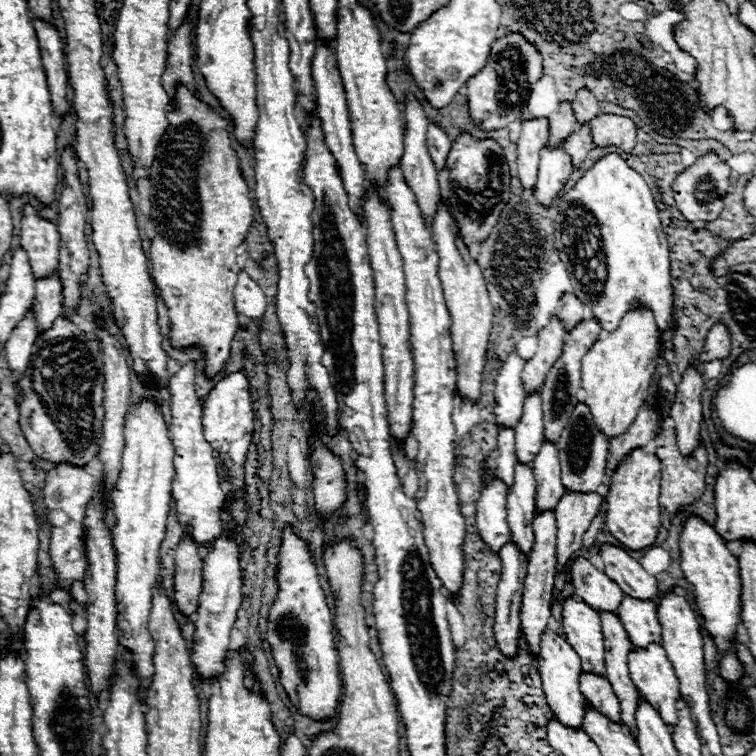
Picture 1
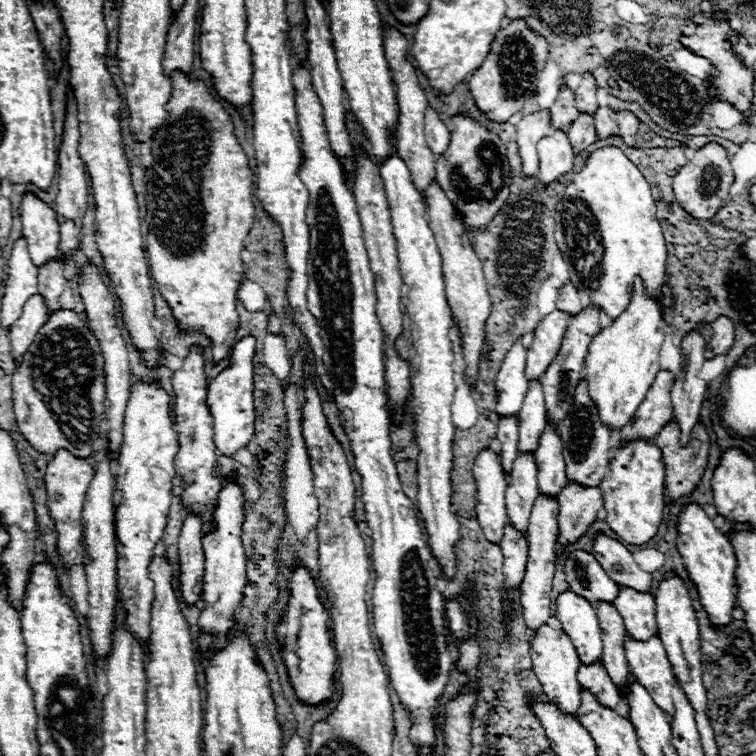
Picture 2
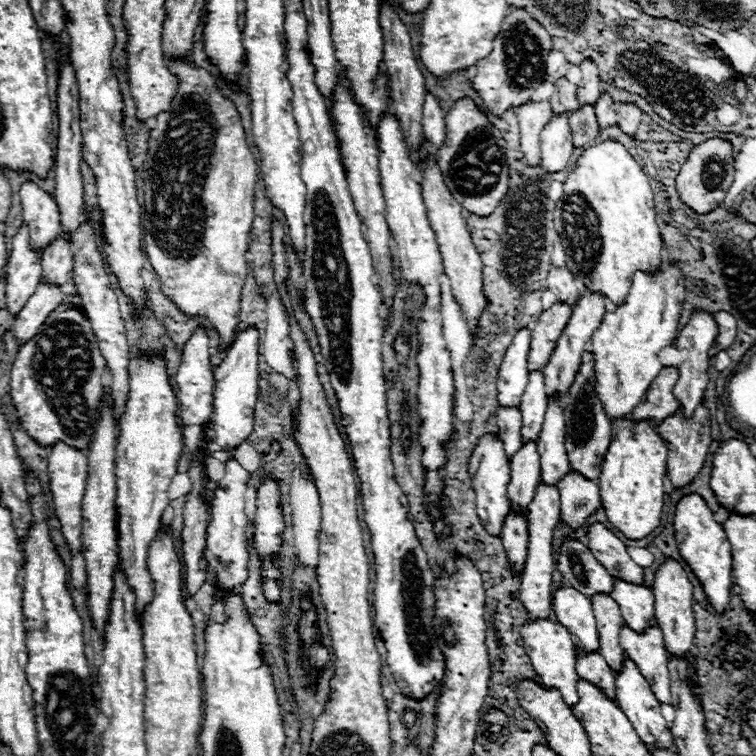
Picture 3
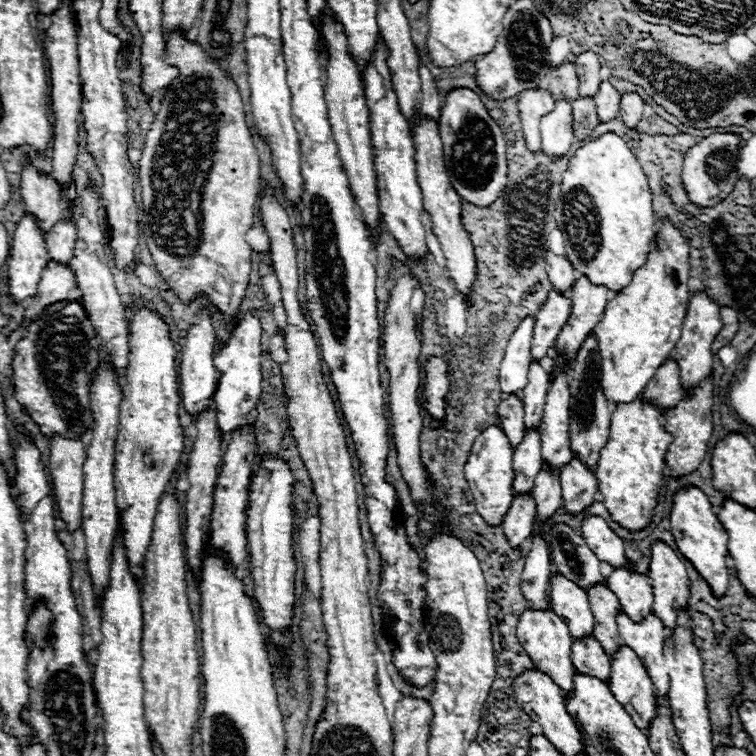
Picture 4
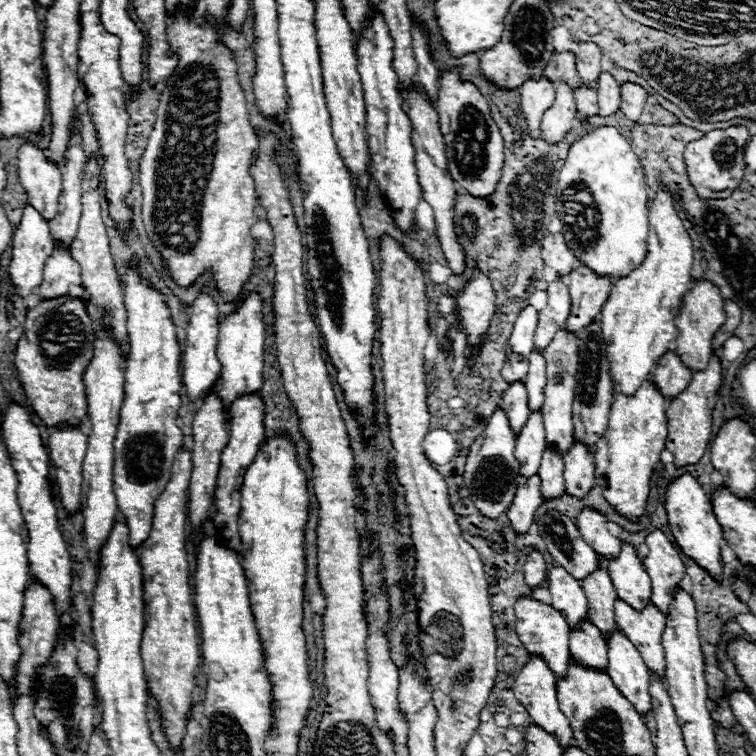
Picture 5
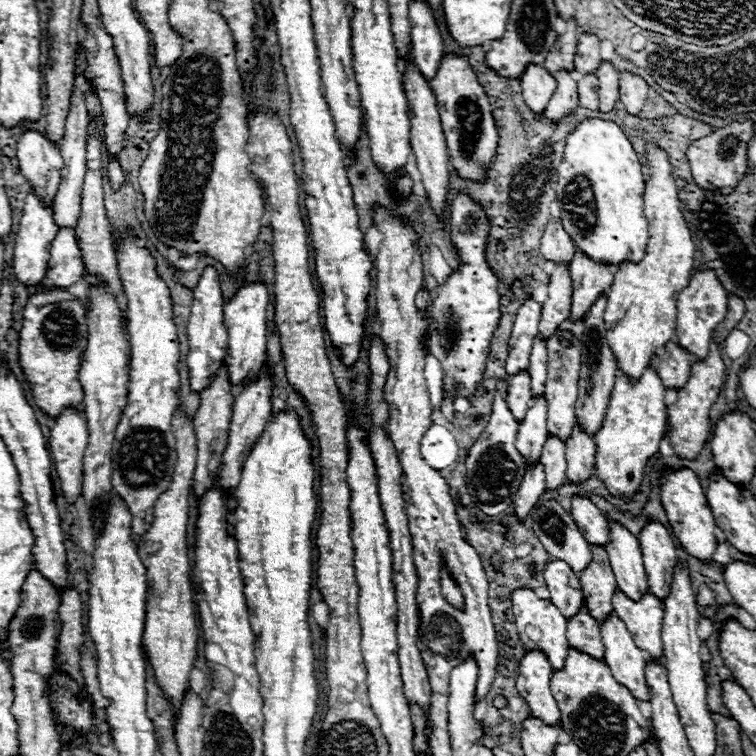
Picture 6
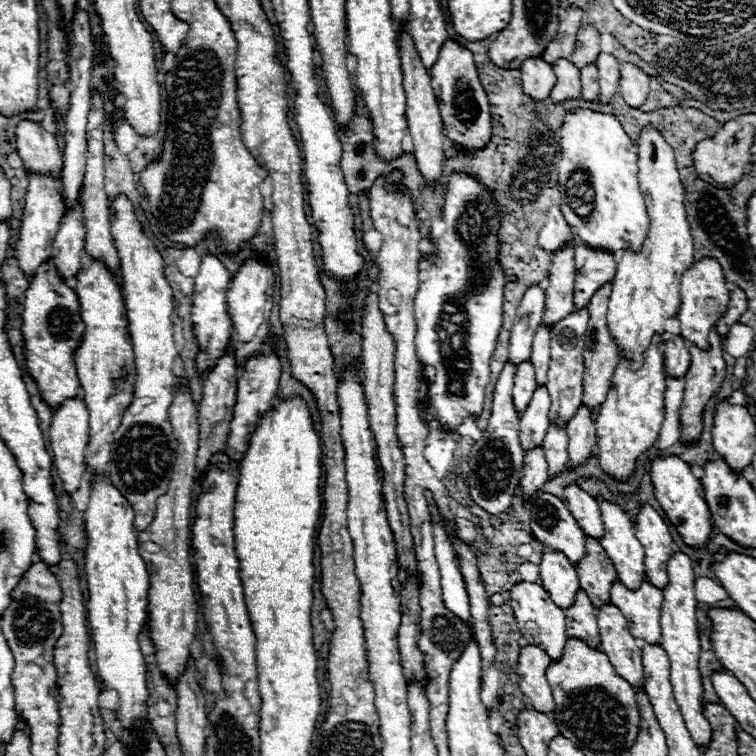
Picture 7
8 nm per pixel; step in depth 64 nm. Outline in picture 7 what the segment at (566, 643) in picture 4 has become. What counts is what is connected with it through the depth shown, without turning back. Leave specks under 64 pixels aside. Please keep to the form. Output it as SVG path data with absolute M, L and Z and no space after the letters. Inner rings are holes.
M520 582L520 584L514 584L512 586L512 592L510 592L510 606L514 610L514 616L516 616L516 622L520 626L520 632L524 636L524 640L528 644L536 644L536 646L542 646L542 650L546 650L546 654L552 658L552 660L558 660L562 650L564 650L564 644L568 640L568 634L566 634L566 624L564 624L564 610L558 608L548 592L540 586L540 584L534 584L534 582Z

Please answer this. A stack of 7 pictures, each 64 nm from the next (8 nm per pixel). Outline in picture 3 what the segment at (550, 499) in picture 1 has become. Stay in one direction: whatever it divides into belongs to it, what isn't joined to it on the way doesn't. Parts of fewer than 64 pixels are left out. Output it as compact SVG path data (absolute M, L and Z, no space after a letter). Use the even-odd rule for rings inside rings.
M548 398L544 428L540 430L538 436L540 472L544 484L556 484L564 476L564 472L570 470L564 436L566 436L564 408L558 398Z

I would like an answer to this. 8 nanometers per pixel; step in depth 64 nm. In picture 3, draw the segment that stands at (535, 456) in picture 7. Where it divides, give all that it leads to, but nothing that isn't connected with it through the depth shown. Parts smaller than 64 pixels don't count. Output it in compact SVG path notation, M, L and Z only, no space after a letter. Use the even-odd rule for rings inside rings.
M510 510L510 514L504 520L500 538L506 548L508 560L512 562L512 568L522 572L524 560L526 560L526 546L528 546L528 518L526 518L526 514L518 514L518 512Z

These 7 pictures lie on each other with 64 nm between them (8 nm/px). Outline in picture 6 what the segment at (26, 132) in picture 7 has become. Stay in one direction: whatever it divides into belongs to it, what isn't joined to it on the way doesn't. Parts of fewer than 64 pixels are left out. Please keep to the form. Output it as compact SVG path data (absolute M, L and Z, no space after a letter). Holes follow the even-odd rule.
M22 130L18 140L20 172L44 202L54 202L62 180L60 144L34 130Z

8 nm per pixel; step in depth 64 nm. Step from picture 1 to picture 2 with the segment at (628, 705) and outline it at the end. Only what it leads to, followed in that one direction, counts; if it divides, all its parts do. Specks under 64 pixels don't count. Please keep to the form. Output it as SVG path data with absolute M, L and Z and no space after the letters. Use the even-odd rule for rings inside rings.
M600 600L600 602L594 602L594 608L596 608L598 624L602 630L602 644L604 644L602 662L608 674L612 676L612 682L618 684L620 688L630 676L628 660L624 654L624 638L626 638L624 620L612 602Z

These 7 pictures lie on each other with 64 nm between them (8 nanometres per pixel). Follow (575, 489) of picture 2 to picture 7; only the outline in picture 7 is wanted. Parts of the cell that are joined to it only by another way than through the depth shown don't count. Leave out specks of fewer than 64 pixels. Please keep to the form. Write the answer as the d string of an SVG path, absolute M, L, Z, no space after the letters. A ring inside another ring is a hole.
M584 404L574 412L572 420L568 422L568 456L572 466L580 466L586 462L592 446L596 444L596 426L590 414L590 408Z

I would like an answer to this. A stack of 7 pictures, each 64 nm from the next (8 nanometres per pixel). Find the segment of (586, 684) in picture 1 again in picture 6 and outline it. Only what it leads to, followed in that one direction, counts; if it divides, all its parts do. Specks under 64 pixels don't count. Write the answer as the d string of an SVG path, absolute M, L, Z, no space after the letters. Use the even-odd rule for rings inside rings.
M584 602L584 608L580 608L580 612L576 616L568 618L568 642L574 648L578 648L594 658L604 656L600 624L592 618L586 602Z

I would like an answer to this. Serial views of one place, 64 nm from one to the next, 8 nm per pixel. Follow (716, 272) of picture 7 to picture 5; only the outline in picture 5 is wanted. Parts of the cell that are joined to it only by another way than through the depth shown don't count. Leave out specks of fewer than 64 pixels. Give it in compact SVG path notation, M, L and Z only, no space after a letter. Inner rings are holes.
M694 280L692 288L684 294L684 306L680 310L680 316L676 316L676 326L680 336L676 338L676 354L682 358L682 362L692 370L704 370L710 352L712 352L712 336L718 332L718 328L724 324L724 298L720 296L720 290L712 286L708 280Z

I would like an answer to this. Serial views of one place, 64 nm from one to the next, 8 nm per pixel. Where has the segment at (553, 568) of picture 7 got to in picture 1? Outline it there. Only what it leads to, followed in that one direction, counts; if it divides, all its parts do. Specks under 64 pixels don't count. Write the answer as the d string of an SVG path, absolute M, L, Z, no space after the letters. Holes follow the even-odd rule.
M568 596L562 602L562 626L568 644L572 644L582 660L582 668L604 674L604 636L598 612Z

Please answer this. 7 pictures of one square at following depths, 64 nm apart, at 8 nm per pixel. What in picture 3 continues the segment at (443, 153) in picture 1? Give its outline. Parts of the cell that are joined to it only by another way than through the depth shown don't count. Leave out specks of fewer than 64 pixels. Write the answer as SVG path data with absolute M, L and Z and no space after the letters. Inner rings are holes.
M426 88L424 104L422 104L422 126L428 140L432 140L436 146L442 146L446 134L444 134L444 110L440 102L434 98L434 94Z

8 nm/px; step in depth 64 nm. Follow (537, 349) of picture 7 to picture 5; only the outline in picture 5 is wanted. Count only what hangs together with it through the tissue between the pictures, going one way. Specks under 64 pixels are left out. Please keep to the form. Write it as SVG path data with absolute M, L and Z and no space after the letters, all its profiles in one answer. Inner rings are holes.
M532 352L530 356L530 370L526 376L528 388L528 406L530 410L540 410L544 402L544 386L546 386L546 360L542 352Z

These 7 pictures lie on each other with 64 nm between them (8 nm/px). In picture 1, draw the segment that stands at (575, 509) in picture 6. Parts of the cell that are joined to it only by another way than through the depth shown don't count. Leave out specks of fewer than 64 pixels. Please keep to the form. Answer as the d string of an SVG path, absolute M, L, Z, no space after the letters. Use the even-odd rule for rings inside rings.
M614 544L600 546L600 560L604 562L604 572L610 580L620 584L624 594L640 600L658 600L658 582L648 574L626 550Z

